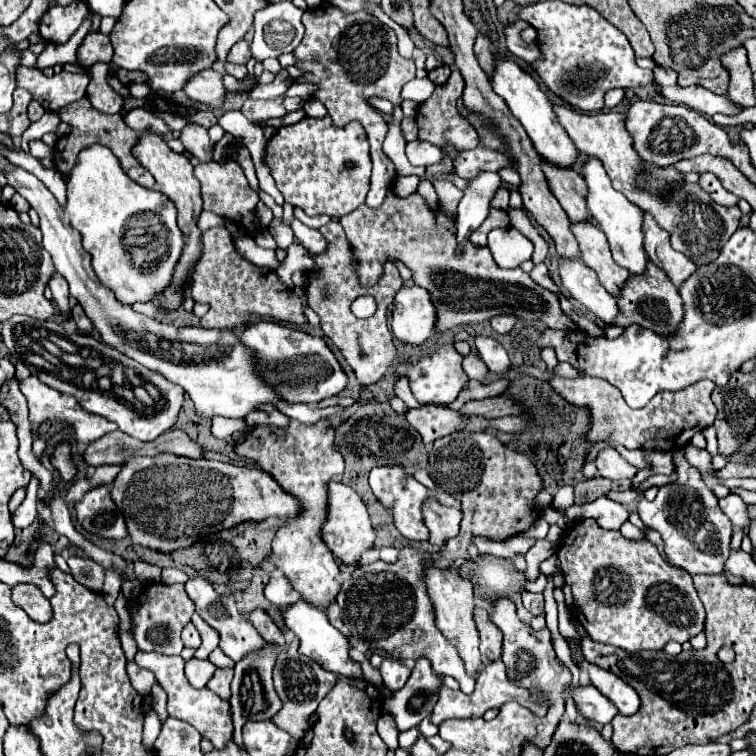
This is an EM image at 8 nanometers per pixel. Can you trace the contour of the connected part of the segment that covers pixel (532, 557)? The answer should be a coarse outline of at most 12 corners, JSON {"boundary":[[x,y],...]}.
{"boundary":[[539,540],[527,554],[529,580],[535,580],[539,564],[555,552],[555,544]]}

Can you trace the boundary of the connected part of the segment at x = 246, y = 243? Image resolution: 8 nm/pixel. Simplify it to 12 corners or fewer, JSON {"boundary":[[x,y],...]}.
{"boundary":[[251,236],[235,246],[253,264],[279,268],[275,250],[259,248]]}

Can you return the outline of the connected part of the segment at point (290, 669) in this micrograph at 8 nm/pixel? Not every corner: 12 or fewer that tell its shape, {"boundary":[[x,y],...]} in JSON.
{"boundary":[[295,638],[273,670],[283,702],[273,722],[293,738],[311,728],[337,676],[299,654]]}

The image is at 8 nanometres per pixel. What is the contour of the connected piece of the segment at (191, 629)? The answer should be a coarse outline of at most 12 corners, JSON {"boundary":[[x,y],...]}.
{"boundary":[[193,624],[183,628],[183,642],[189,648],[199,648],[199,632]]}

